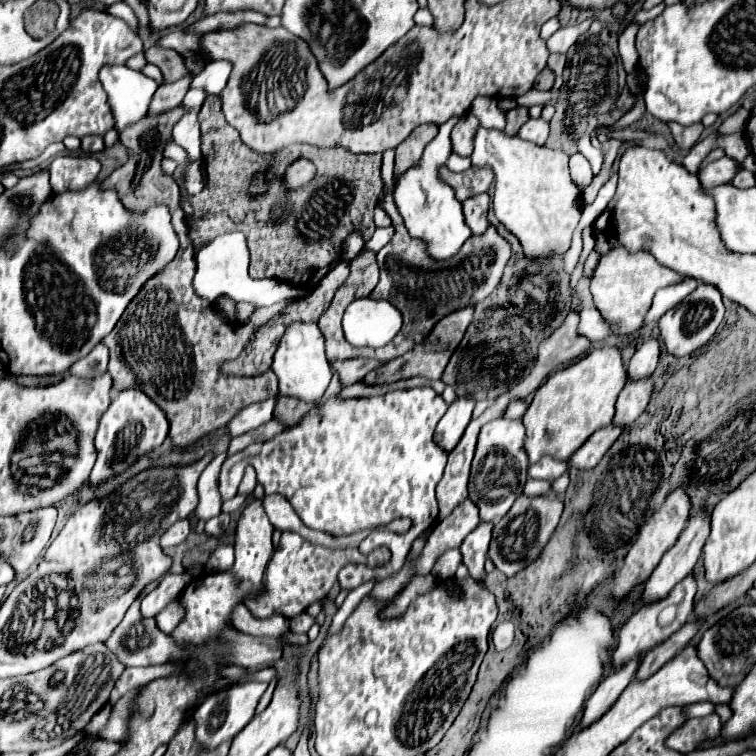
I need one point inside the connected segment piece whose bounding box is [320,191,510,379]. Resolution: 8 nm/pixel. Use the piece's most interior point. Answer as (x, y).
(425, 291)

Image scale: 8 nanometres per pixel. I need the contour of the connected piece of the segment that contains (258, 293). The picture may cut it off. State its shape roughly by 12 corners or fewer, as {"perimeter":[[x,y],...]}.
{"perimeter":[[242,233],[200,243],[194,289],[266,307],[308,289],[250,279]]}

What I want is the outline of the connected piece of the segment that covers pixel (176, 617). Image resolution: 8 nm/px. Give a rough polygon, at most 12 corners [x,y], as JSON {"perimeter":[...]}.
{"perimeter":[[174,599],[156,615],[158,629],[172,633],[184,609]]}

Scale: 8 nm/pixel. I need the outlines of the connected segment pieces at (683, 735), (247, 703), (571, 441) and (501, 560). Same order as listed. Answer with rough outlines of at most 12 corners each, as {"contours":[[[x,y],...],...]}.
{"contours":[[[716,713],[690,719],[666,745],[678,753],[696,751],[702,741],[720,737]],[[238,683],[196,711],[196,741],[214,749],[254,717],[266,683]],[[616,347],[552,373],[524,415],[530,463],[568,461],[612,423]],[[518,497],[494,523],[488,557],[506,577],[544,549],[556,497]]]}

